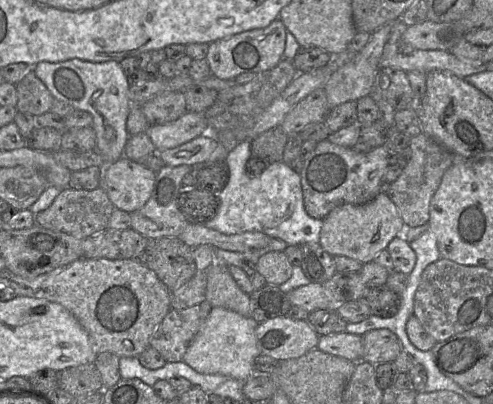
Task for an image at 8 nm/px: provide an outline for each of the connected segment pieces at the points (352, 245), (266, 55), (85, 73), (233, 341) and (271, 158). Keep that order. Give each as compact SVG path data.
M381 192L366 204L344 204L334 208L323 220L319 243L332 256L346 256L367 263L374 261L380 251L387 249L403 225L396 205L386 193Z
M275 19L265 28L248 30L209 43L206 61L212 75L222 80L234 80L241 74L260 74L274 68L284 59L287 29L280 19Z
M75 58L62 62L42 61L31 69L56 100L91 114L96 134L95 150L103 157L103 166L99 167L102 187L102 173L124 157L125 145L130 136L126 125L132 107L128 97L130 84L120 63L113 60L90 62Z
M212 307L199 332L189 344L183 361L199 373L221 374L246 381L254 372L255 359L261 354L252 317L222 307Z
M274 127L257 136L250 142L251 156L267 165L283 160L287 134L280 128Z

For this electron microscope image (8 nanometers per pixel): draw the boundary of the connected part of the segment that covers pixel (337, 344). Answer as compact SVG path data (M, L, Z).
M346 332L320 336L317 348L354 362L363 356L362 336Z

